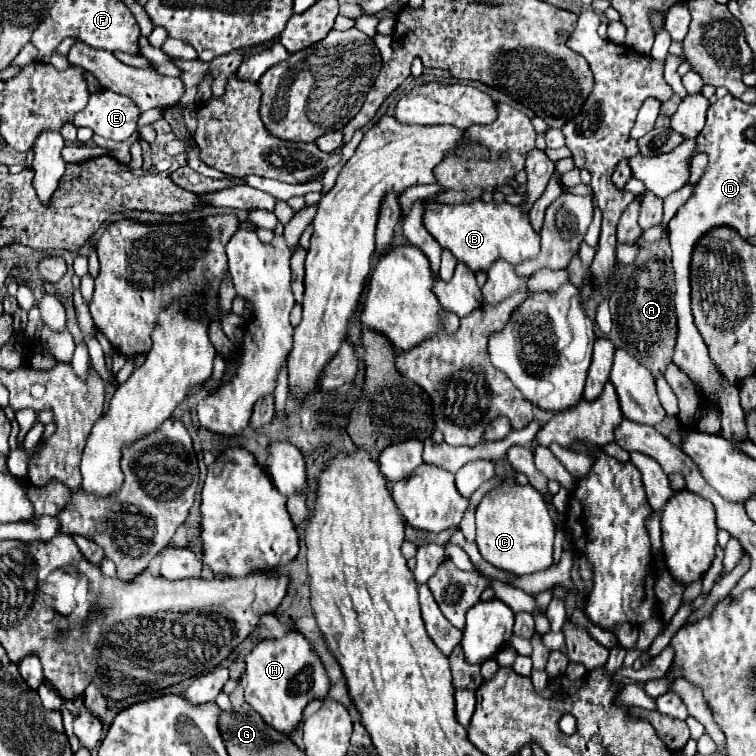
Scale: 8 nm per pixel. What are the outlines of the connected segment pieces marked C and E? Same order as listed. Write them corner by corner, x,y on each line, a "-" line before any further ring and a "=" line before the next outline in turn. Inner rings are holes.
499,483
495,485
477,507
477,543
479,553
491,565
511,571
515,575
527,575
543,571
553,563
553,539
555,525
547,513
545,499
533,485
=
99,89
91,93
87,109
75,115
75,127
89,127
97,135
113,141
125,141
137,131
139,107
131,97

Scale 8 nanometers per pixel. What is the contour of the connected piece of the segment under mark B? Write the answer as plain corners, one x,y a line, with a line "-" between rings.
473,201
467,205
427,203
423,221
441,247
447,247
455,259
465,261
471,271
487,271
497,259
519,265
525,259
537,257
541,251
541,235
531,227
529,211
521,205
485,201

